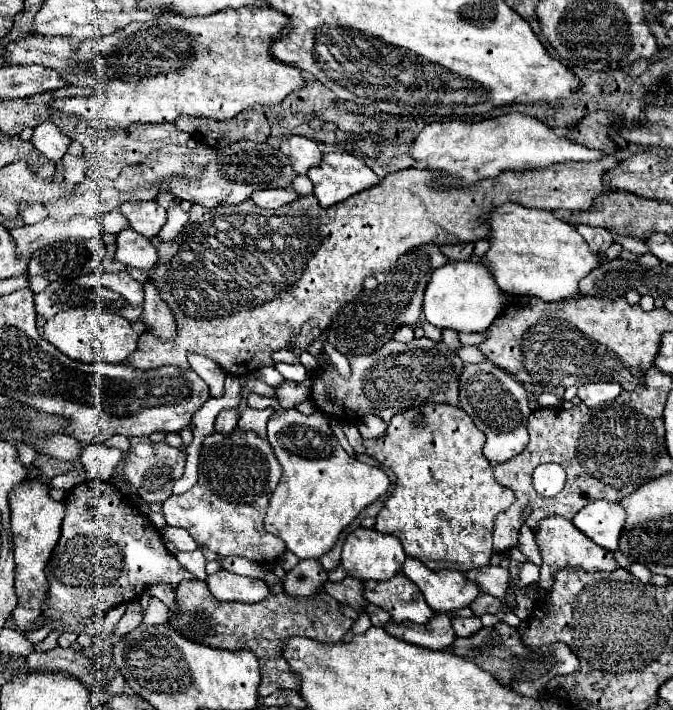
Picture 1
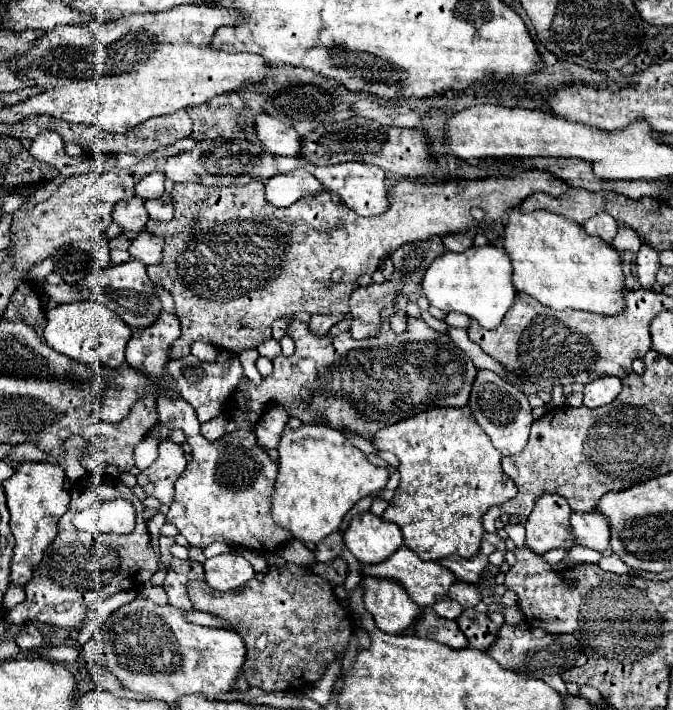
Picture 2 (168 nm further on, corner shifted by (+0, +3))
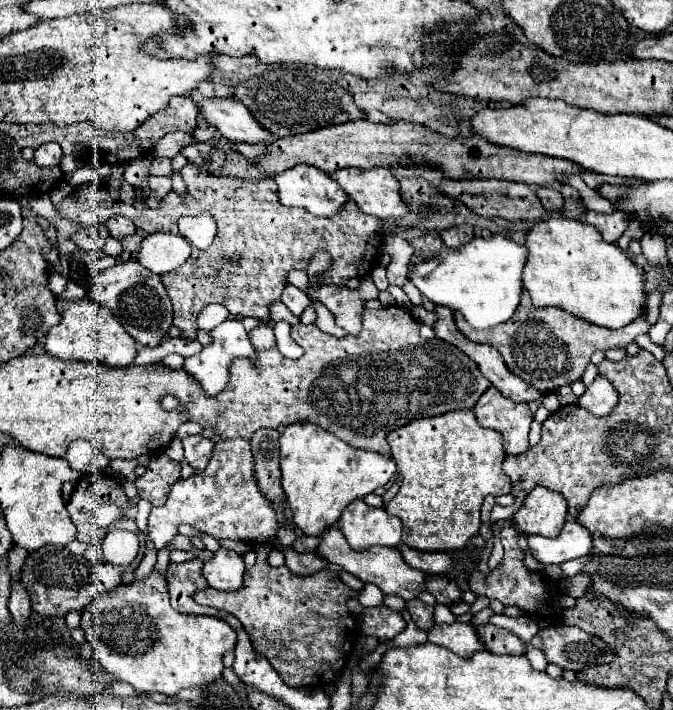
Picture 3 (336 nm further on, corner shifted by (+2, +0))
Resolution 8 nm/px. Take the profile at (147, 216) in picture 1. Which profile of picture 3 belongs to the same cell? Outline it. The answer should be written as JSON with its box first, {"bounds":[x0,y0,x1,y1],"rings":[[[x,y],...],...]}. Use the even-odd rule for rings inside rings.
{"bounds":[107,216,135,240],"rings":[[[113,216],[107,220],[107,228],[109,228],[109,234],[117,240],[123,240],[125,236],[131,236],[135,234],[135,224],[131,220],[127,220],[125,216]]]}

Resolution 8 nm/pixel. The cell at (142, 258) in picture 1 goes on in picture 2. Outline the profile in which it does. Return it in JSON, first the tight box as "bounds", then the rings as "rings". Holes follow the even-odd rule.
{"bounds":[129,231,163,265],"rings":[[[149,231],[139,233],[135,239],[131,239],[131,245],[129,245],[129,255],[145,265],[159,263],[161,251],[163,251],[163,239]]]}

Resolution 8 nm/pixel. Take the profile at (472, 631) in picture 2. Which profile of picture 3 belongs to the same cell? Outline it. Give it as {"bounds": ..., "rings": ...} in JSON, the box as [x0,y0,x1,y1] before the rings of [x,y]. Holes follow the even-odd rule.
{"bounds":[477,624,527,654],"rings":[[[483,624],[483,626],[477,626],[477,632],[483,644],[487,646],[487,650],[493,654],[525,654],[527,652],[525,642],[517,634],[505,628]]]}

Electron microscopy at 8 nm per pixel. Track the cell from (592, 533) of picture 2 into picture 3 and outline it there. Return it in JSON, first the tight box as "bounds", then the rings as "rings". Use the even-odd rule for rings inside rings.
{"bounds":[525,522,593,564],"rings":[[[565,522],[563,530],[555,538],[543,538],[539,534],[525,534],[531,556],[541,564],[563,564],[573,558],[581,558],[593,552],[591,534],[577,522]]]}

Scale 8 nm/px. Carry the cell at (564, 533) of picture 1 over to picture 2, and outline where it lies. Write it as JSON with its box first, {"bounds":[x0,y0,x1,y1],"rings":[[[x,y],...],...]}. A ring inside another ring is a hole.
{"bounds":[525,495,571,555],"rings":[[[541,495],[525,523],[527,547],[537,555],[551,549],[571,549],[567,513],[571,513],[571,507],[561,495]]]}

